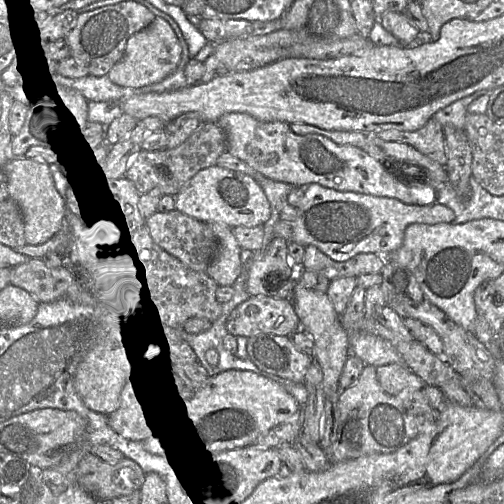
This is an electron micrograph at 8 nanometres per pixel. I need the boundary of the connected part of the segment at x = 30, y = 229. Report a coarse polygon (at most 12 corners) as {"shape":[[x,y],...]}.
{"shape":[[17,157],[2,170],[26,244],[62,229],[66,203],[51,167]]}

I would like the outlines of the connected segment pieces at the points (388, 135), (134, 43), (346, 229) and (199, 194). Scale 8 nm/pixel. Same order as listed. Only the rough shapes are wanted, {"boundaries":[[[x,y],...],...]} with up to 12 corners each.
{"boundaries":[[[432,117],[417,131],[378,132],[384,141],[408,144],[446,167],[442,126]],[[155,17],[128,39],[107,76],[121,87],[160,82],[181,50]],[[311,183],[292,240],[332,260],[384,257],[413,223],[453,223],[442,204]],[[200,170],[175,209],[206,223],[262,226],[271,216],[257,181]]]}

